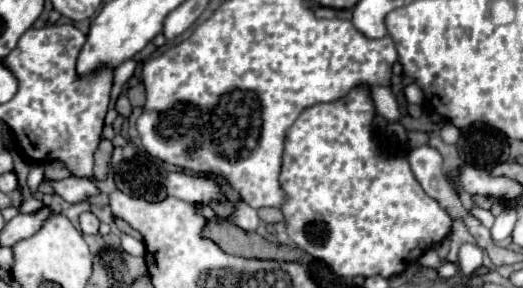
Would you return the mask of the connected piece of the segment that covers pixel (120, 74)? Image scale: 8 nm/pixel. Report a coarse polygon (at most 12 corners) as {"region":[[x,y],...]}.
{"region":[[135,60],[115,68],[111,100],[117,100],[121,86],[133,76]]}

